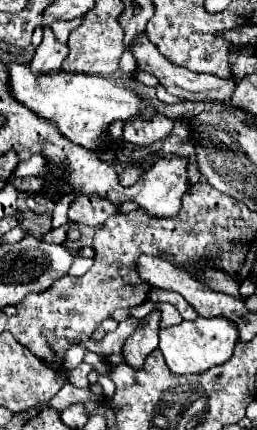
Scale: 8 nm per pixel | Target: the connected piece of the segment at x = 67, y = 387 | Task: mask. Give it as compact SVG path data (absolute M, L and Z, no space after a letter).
M65 383L63 389L49 401L49 407L63 411L71 403L83 403L85 409L87 409L87 413L91 413L91 409L97 407L97 403L101 403L101 399L95 397L89 389L79 389L75 385L71 385L71 383Z

